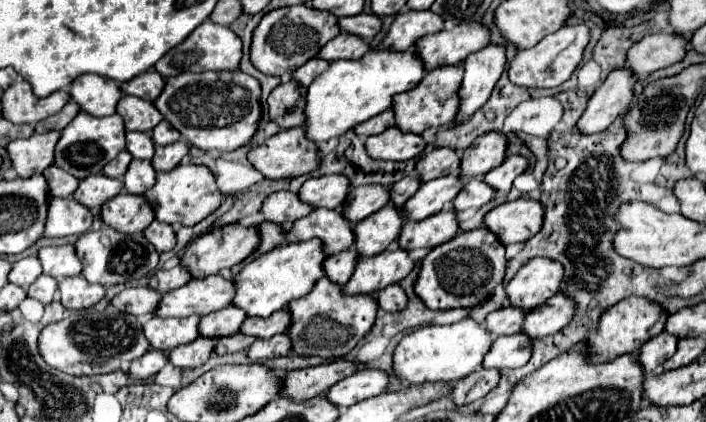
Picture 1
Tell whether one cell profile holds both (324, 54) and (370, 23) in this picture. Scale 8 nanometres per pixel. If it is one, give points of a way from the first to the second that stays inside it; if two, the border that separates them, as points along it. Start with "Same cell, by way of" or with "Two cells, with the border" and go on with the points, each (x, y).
Two cells, with the border (340, 33), (352, 34), (353, 36), (363, 38), (364, 41), (369, 42)

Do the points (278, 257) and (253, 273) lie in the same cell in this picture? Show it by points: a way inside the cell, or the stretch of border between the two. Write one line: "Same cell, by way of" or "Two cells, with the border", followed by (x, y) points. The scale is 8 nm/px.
Same cell, by way of (269, 263)

